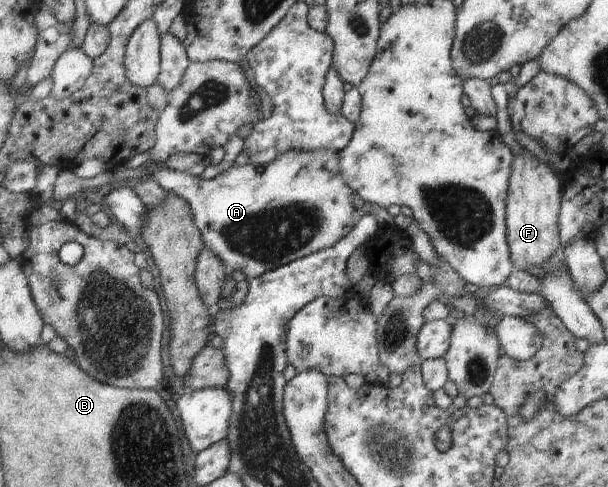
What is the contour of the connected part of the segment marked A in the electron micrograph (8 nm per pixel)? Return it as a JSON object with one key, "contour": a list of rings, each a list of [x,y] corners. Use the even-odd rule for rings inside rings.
{"contour":[[[332,148],[290,150],[260,167],[252,163],[245,166],[234,164],[211,180],[168,168],[165,164],[152,166],[150,173],[166,191],[186,198],[205,245],[220,256],[229,271],[243,271],[250,281],[294,260],[336,246],[356,227],[358,219],[354,212],[354,195],[358,193],[342,175],[339,153]]]}

